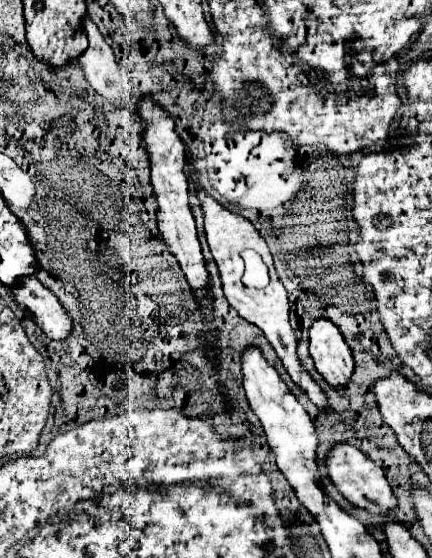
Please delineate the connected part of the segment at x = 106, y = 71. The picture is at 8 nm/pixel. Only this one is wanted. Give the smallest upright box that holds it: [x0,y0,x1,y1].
[74,16,132,106]

